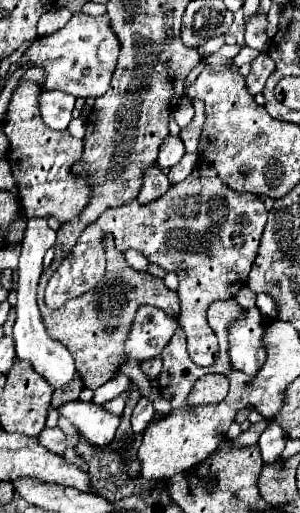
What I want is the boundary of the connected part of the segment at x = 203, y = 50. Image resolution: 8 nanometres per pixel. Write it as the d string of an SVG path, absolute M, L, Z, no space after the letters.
M218 36L218 38L212 38L212 40L208 40L204 46L198 47L197 50L199 54L202 54L202 56L206 58L206 56L210 56L210 54L218 52L222 44L224 44L224 38L222 38L222 36Z

